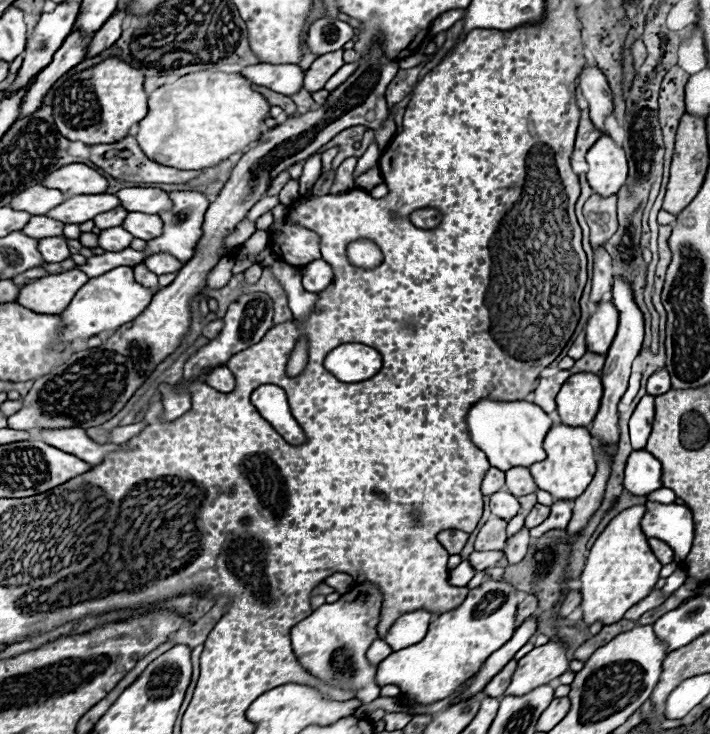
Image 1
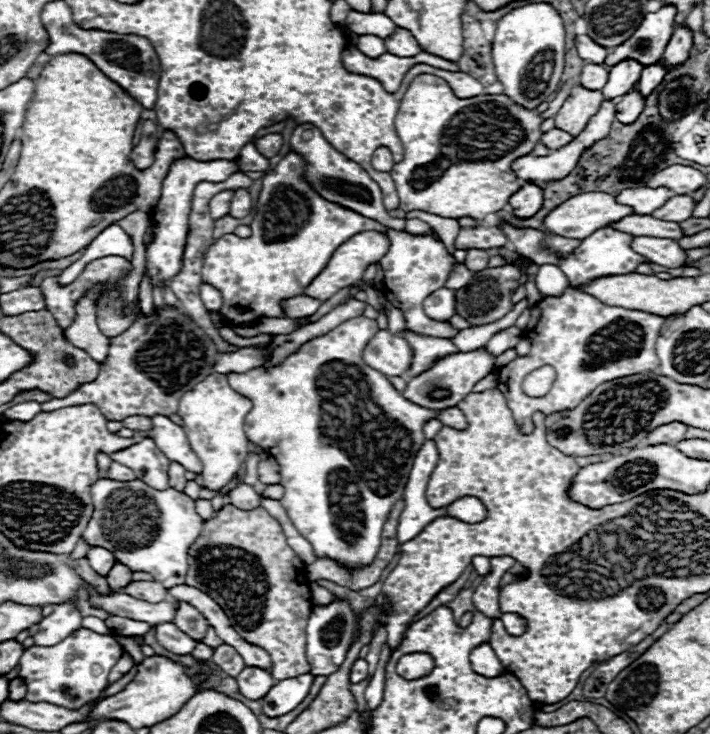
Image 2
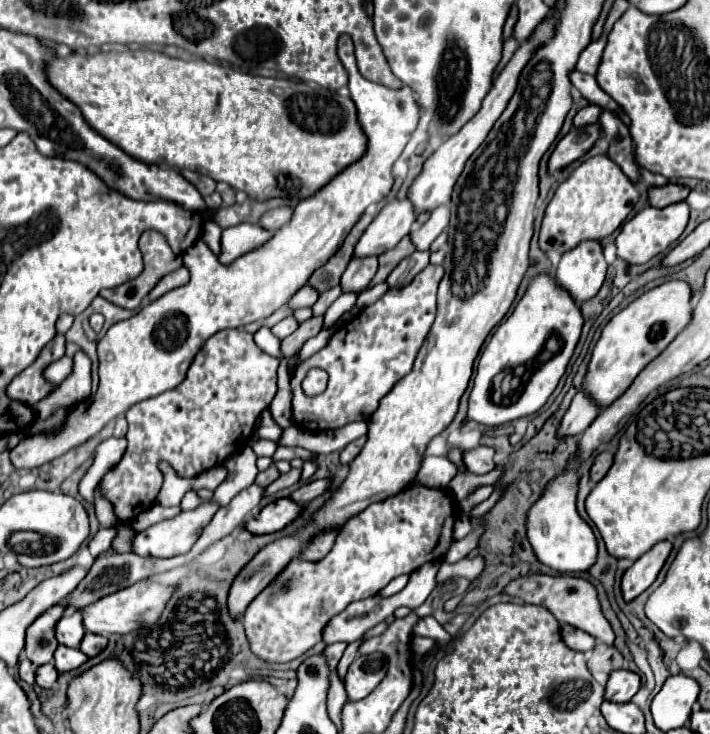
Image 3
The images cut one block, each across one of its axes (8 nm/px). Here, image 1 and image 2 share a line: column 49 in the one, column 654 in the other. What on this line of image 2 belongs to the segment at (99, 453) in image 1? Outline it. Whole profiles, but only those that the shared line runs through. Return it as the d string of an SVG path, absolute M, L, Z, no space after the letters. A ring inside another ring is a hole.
M670 422L670 424L654 428L648 434L646 444L670 444L670 442L678 442L678 440L684 438L684 434L686 434L686 424L682 424L682 422Z

